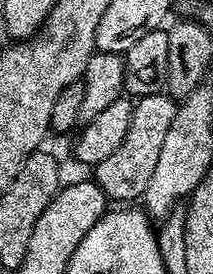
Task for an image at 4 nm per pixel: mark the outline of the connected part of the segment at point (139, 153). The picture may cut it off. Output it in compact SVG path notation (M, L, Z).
M169 94L143 95L134 103L132 125L128 125L128 133L124 142L92 169L93 182L98 184L107 200L115 204L126 205L131 201L141 200L148 189L148 180L156 169L156 161L160 161L160 149L164 146L164 137L172 125L172 117L176 117L178 103Z

